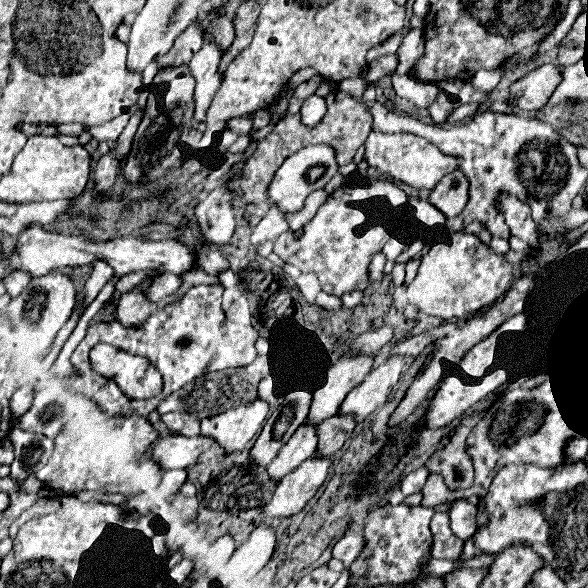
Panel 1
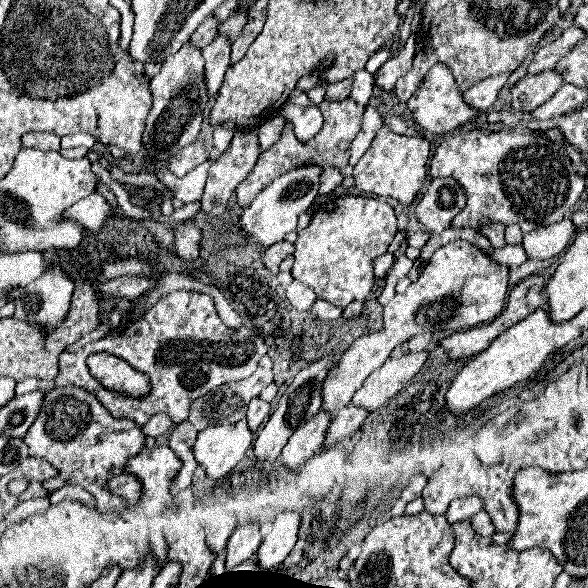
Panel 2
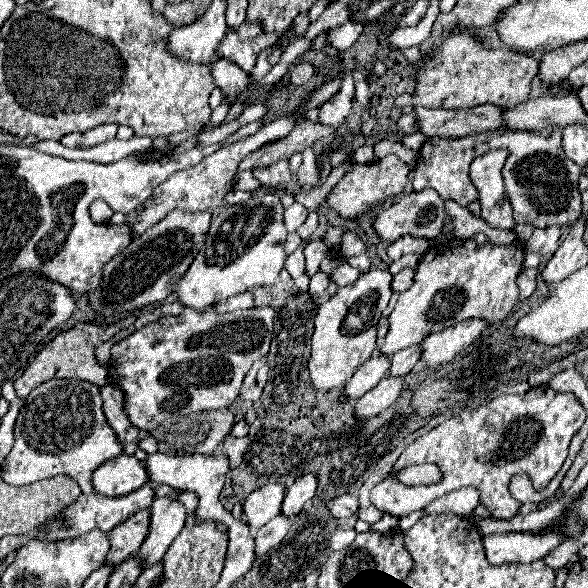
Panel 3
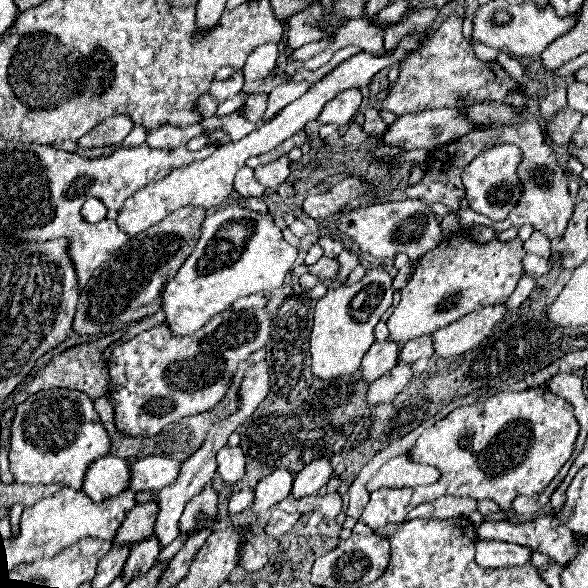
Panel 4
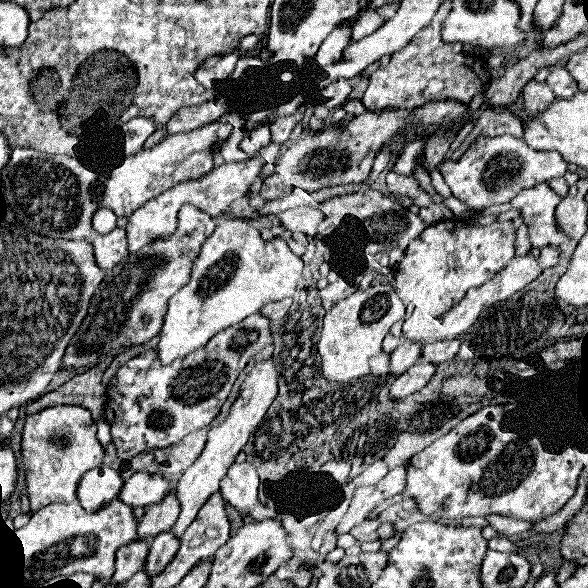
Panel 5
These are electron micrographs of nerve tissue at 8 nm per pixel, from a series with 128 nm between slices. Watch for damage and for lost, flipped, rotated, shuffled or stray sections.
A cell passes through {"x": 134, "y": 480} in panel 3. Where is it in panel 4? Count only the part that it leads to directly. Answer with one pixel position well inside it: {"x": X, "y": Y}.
{"x": 107, "y": 477}

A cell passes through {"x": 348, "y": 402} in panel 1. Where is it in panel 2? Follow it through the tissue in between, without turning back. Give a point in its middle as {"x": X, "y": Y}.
{"x": 393, "y": 374}

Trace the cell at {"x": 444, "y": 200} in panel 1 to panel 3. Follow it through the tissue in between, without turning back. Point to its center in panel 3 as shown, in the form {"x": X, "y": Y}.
{"x": 423, "y": 214}

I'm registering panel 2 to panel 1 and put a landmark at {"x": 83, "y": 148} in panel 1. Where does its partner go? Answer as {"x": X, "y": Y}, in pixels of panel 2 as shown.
{"x": 81, "y": 158}

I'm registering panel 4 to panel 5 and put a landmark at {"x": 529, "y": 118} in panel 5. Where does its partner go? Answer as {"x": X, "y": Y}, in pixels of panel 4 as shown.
{"x": 539, "y": 128}

